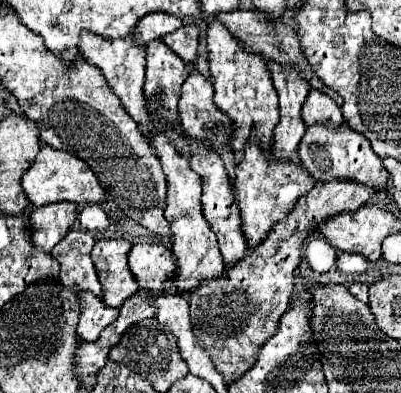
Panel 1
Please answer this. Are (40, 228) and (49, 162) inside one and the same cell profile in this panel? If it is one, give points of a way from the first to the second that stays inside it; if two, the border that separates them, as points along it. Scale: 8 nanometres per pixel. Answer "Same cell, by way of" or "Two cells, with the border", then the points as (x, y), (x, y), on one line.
Two cells, with the border (31, 207), (44, 207), (45, 205), (50, 205), (51, 203), (58, 203), (59, 201), (73, 202), (76, 203), (79, 207)

